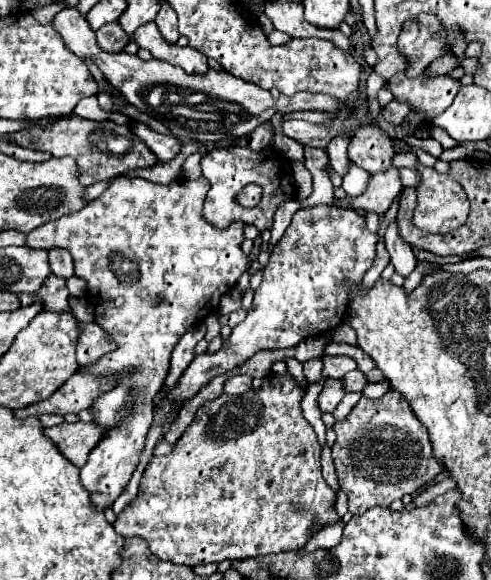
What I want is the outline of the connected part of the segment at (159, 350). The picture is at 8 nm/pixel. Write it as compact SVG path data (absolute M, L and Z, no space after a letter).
M115 177L85 209L45 223L41 229L27 235L27 247L31 249L49 251L53 247L61 247L73 255L75 275L87 281L87 299L95 309L95 321L119 345L117 351L101 357L95 365L85 369L93 375L121 375L119 385L97 397L91 405L95 421L105 425L105 433L109 435L105 435L97 449L89 453L79 475L81 485L99 511L105 511L115 503L139 465L147 431L153 425L153 397L161 391L163 379L167 377L173 347L189 327L219 309L219 299L233 289L239 277L251 267L249 257L241 251L245 223L233 223L227 229L213 229L203 219L201 207L207 191L209 181L205 177L197 181L177 179L171 185L157 185L141 177Z

